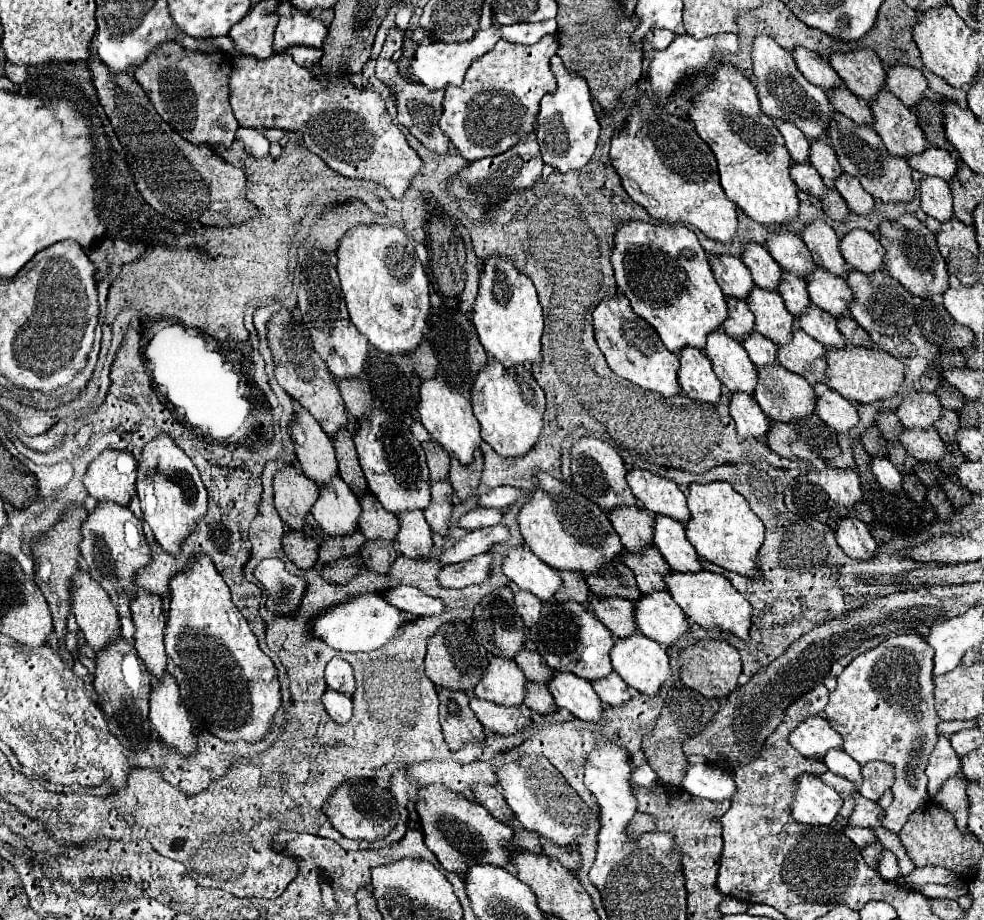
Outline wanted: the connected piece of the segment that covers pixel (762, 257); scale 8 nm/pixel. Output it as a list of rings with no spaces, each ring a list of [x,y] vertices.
[[[757,243],[747,245],[741,261],[751,271],[753,281],[755,281],[757,287],[767,289],[767,291],[777,291],[779,289],[781,269],[779,269],[779,265],[773,261],[771,253],[767,253],[767,249],[763,245],[757,245]]]

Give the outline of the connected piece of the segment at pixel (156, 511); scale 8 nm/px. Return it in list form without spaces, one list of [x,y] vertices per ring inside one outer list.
[[[161,435],[155,441],[147,443],[139,461],[137,473],[137,497],[141,501],[143,521],[151,527],[155,541],[163,551],[179,555],[185,537],[197,531],[197,521],[207,513],[207,491],[201,481],[201,475],[193,461],[173,443],[171,437]]]

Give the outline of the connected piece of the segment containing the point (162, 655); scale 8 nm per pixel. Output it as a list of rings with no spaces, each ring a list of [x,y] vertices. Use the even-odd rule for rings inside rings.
[[[139,589],[137,597],[131,603],[131,615],[135,623],[135,651],[143,659],[147,671],[163,679],[167,673],[167,653],[163,645],[163,603],[157,595]]]

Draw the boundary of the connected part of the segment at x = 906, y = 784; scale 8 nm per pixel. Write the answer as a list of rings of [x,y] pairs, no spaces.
[[[917,633],[893,635],[881,641],[879,647],[861,653],[855,657],[845,671],[837,677],[837,689],[829,695],[829,703],[825,707],[827,721],[831,727],[843,737],[843,751],[853,757],[857,763],[865,765],[869,761],[887,761],[895,767],[895,783],[893,803],[885,809],[883,827],[899,833],[907,823],[907,817],[929,799],[927,793],[927,775],[925,765],[937,741],[937,723],[939,715],[933,701],[933,649],[927,641]]]

